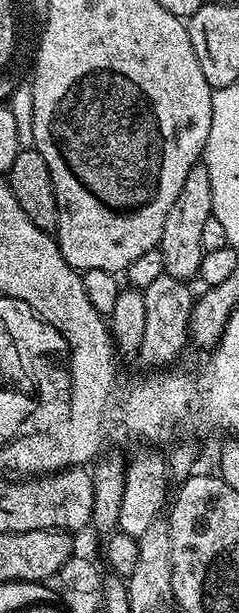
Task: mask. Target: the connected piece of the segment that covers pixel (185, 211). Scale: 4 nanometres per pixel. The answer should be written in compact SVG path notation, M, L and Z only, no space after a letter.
M200 161L193 169L189 169L189 177L185 177L185 185L181 185L181 193L177 193L177 201L169 209L165 217L165 229L161 229L161 241L158 251L165 257L165 272L179 280L191 281L196 278L203 260L201 236L205 230L205 221L213 216L213 189L209 185L209 169Z

